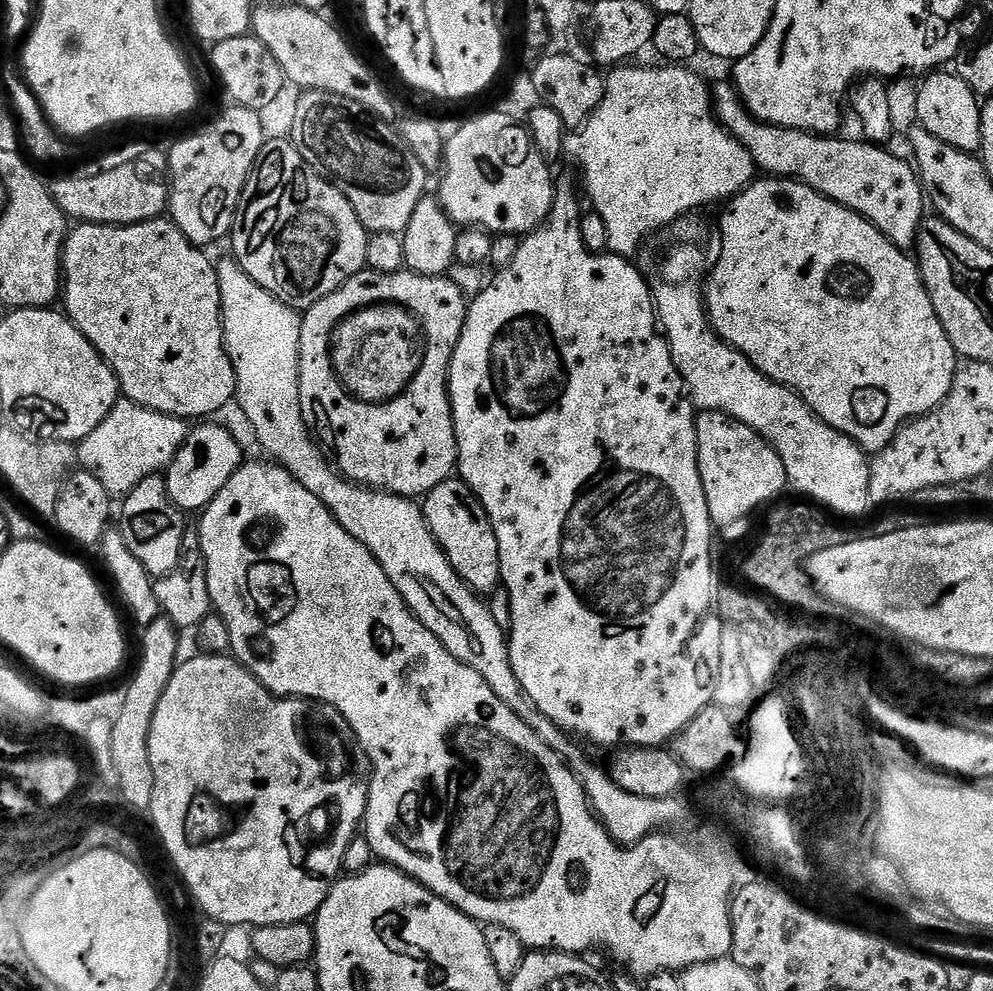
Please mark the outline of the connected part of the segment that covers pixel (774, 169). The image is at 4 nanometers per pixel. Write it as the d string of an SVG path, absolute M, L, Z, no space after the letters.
M731 83L711 89L716 119L746 148L761 173L772 178L801 180L818 194L865 216L890 242L899 248L916 247L920 223L926 218L926 193L911 163L887 152L887 147L863 139L836 140L832 134L779 128L755 120Z

